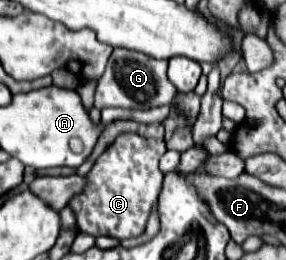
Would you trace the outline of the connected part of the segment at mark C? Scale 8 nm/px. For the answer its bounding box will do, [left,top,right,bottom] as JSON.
[70,133,164,241]

